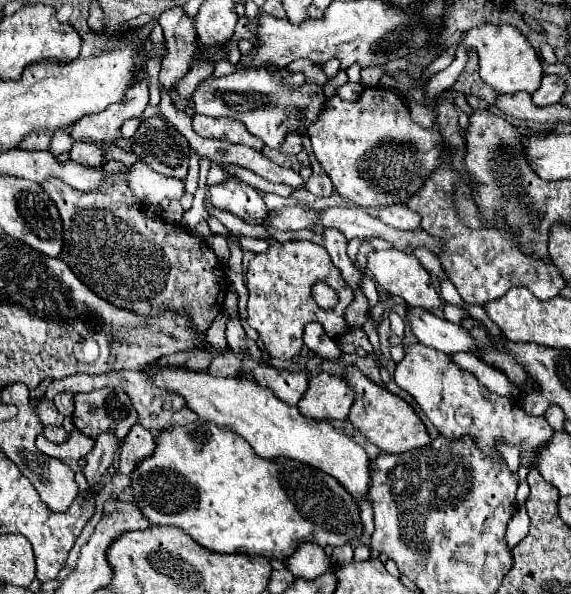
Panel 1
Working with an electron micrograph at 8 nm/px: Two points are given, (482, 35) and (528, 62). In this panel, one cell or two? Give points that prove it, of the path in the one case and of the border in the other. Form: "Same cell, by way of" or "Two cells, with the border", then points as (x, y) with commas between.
Same cell, by way of (526, 61)

